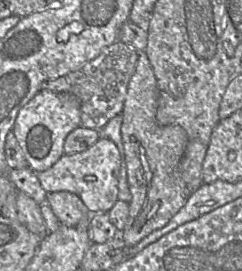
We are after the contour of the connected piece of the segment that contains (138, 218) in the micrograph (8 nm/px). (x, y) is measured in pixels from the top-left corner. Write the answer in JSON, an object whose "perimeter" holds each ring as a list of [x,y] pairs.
{"perimeter":[[[140,52],[128,84],[121,126],[131,201],[127,224],[119,235],[130,247],[164,227],[192,194],[180,174],[180,163],[188,143],[187,133],[179,125],[160,125],[157,122],[158,104],[157,80],[147,55]]]}

